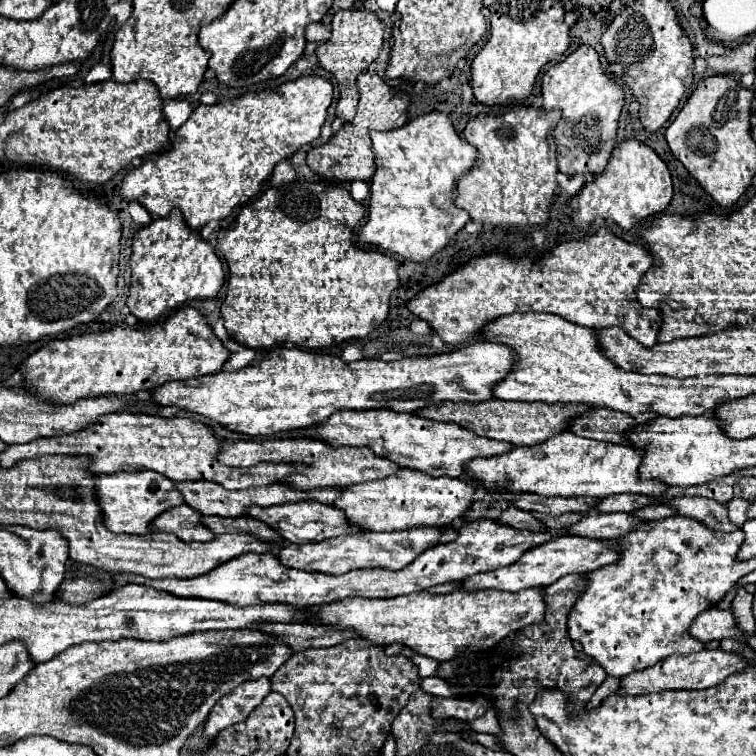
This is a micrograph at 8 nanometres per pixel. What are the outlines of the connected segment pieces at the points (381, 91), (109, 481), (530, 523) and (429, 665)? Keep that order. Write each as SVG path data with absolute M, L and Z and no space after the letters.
M363 71L359 75L359 107L355 117L345 123L325 145L313 147L307 155L309 167L319 173L329 183L343 183L343 181L369 181L375 171L375 155L371 149L371 131L389 131L397 129L407 123L407 107L411 97L403 91L391 89L383 77L375 71Z
M135 471L135 473L111 473L111 475L97 475L95 483L95 499L101 509L101 519L105 519L105 527L111 533L129 533L129 535L145 535L149 533L151 521L171 507L183 503L181 495L173 491L173 481L157 475L155 471Z
M509 505L501 517L495 521L499 525L511 525L515 529L529 529L529 531L545 531L545 525L537 521L529 511L521 511L515 505Z
M413 655L413 657L409 657L409 661L413 659L413 663L417 665L417 669L419 669L419 677L431 677L431 675L435 675L437 673L437 667L439 667L439 663L433 663L433 659L425 659L425 657L421 657L421 655Z

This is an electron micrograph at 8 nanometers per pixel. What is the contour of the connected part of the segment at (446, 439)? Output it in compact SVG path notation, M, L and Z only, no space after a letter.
M389 409L337 411L329 419L317 423L311 437L331 447L369 447L375 455L389 459L399 467L411 467L431 477L463 477L463 465L473 457L493 457L507 453L513 447L509 443L479 437L455 423L437 423L415 417L413 413L393 413Z

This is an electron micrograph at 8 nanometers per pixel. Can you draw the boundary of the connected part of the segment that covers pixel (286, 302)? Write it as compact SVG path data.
M295 181L289 183L285 187L271 187L267 189L263 195L259 195L255 201L251 201L249 205L245 205L241 209L241 213L237 215L235 223L227 229L221 229L219 237L217 237L217 249L221 251L221 255L225 255L225 261L229 265L229 285L227 285L227 297L221 305L221 315L225 319L225 329L229 331L229 335L247 347L253 349L269 349L277 343L285 343L285 345L297 345L297 347L305 347L305 349L323 349L323 347L331 347L335 343L343 343L347 339L353 337L365 337L371 331L375 331L389 313L389 299L391 293L397 289L399 285L399 277L397 277L397 267L399 261L375 251L375 249L365 249L355 241L355 227L361 221L361 217L365 215L365 209L361 203L357 203L347 189L337 187L337 185L323 185L323 183L315 183L315 181Z

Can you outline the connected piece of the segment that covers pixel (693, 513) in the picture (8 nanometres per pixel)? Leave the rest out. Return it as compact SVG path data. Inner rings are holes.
M677 497L669 501L669 507L675 509L681 515L689 515L701 523L705 523L711 529L721 529L725 533L737 529L729 517L727 517L727 507L705 497Z

